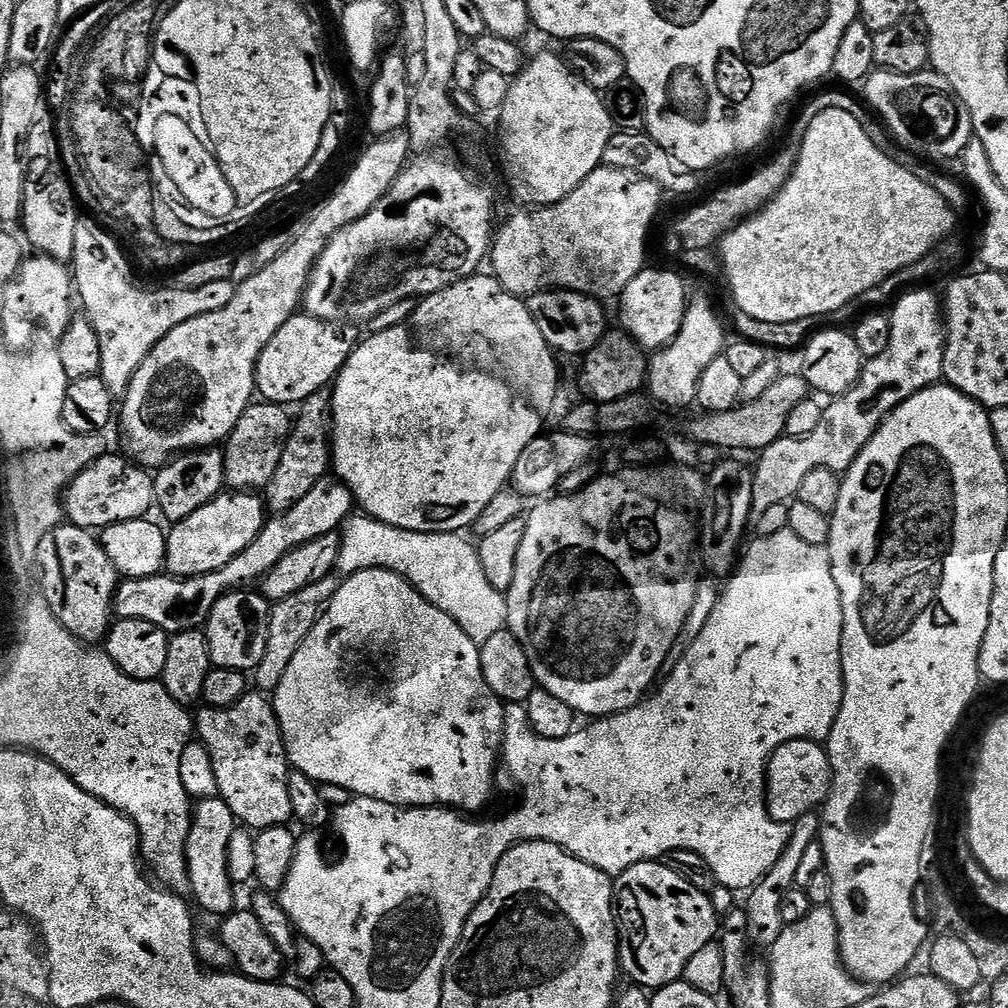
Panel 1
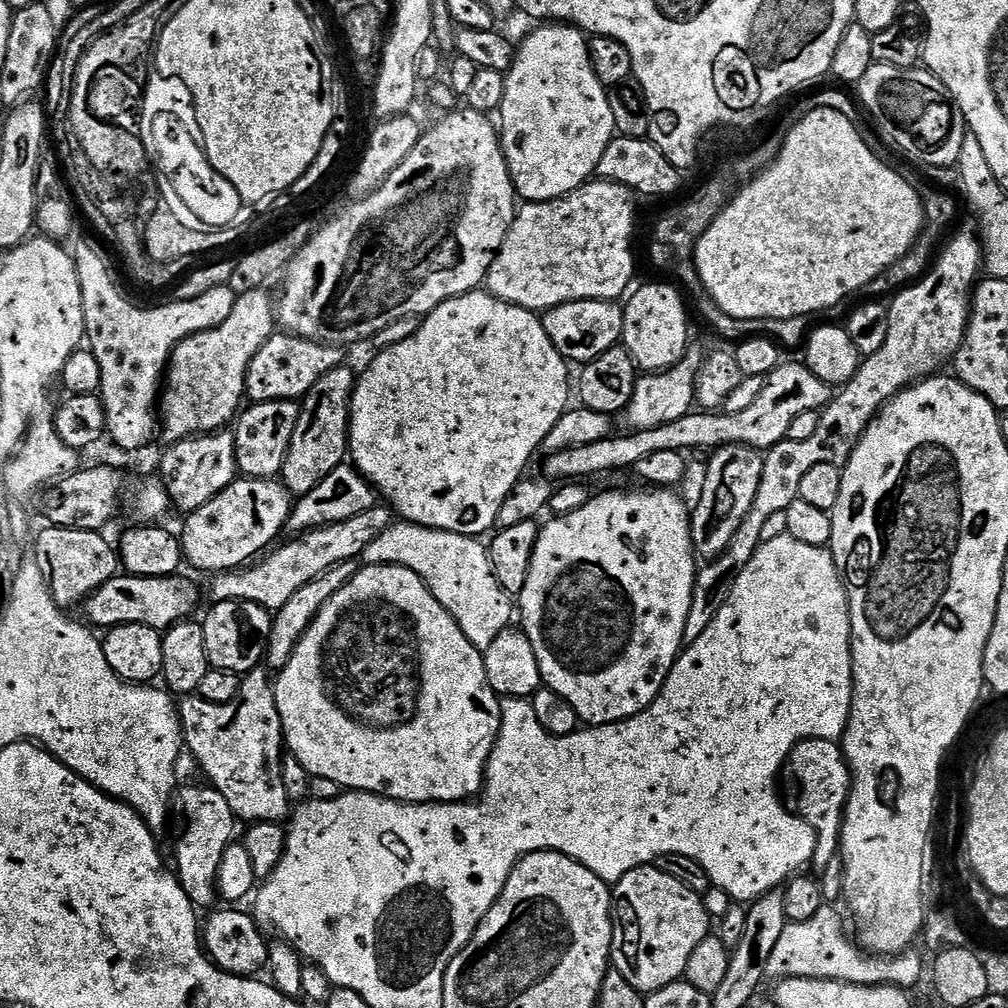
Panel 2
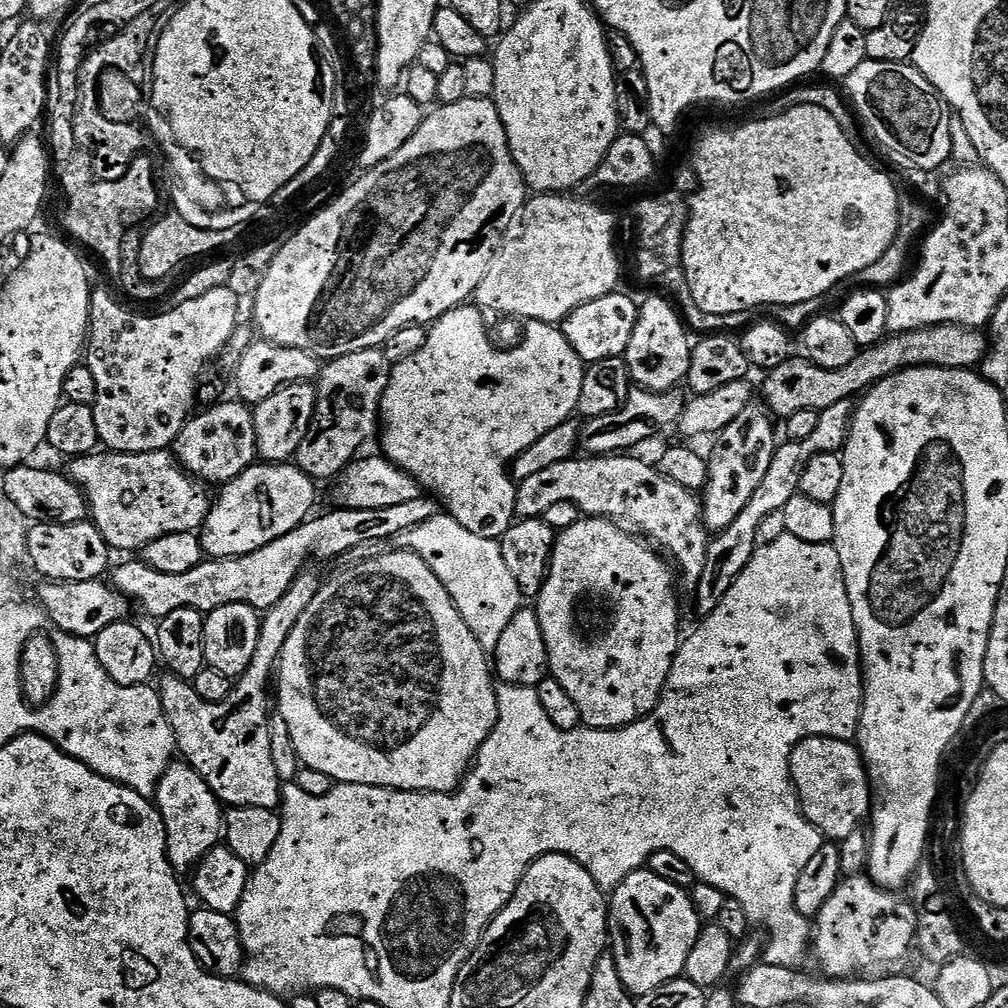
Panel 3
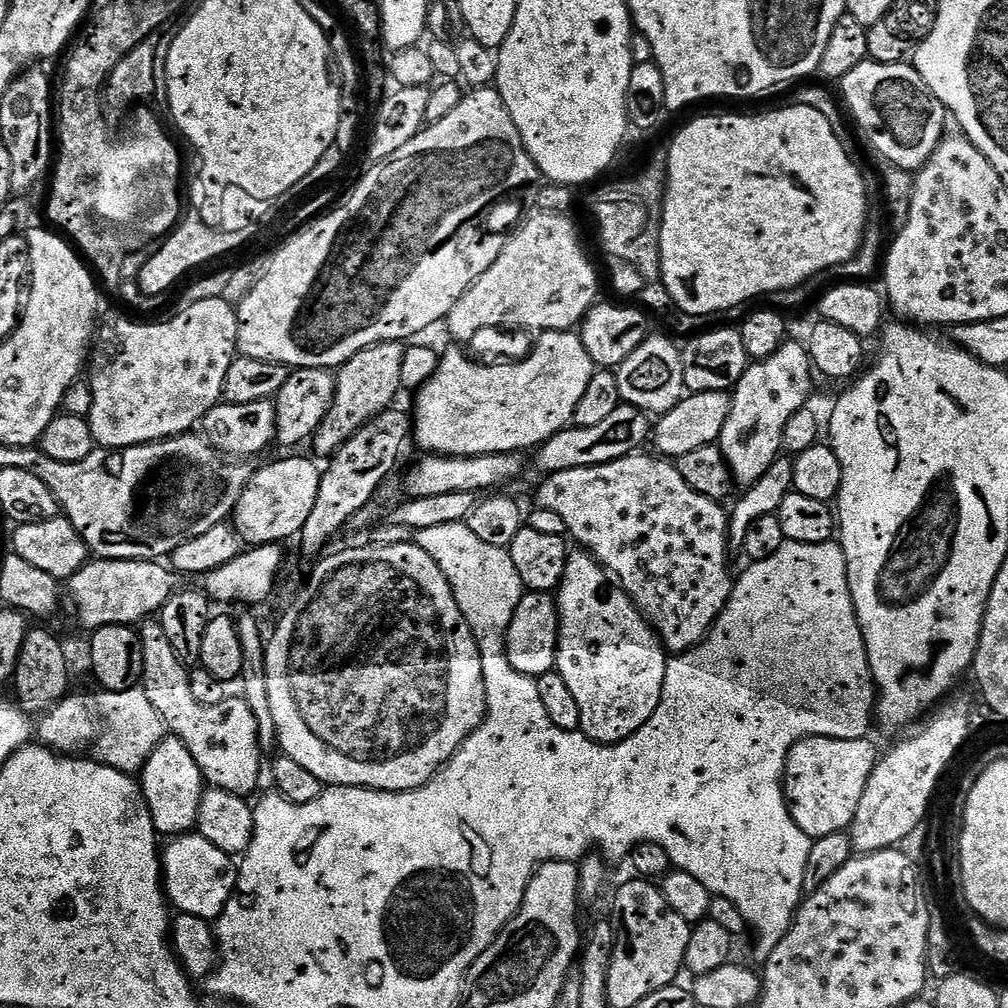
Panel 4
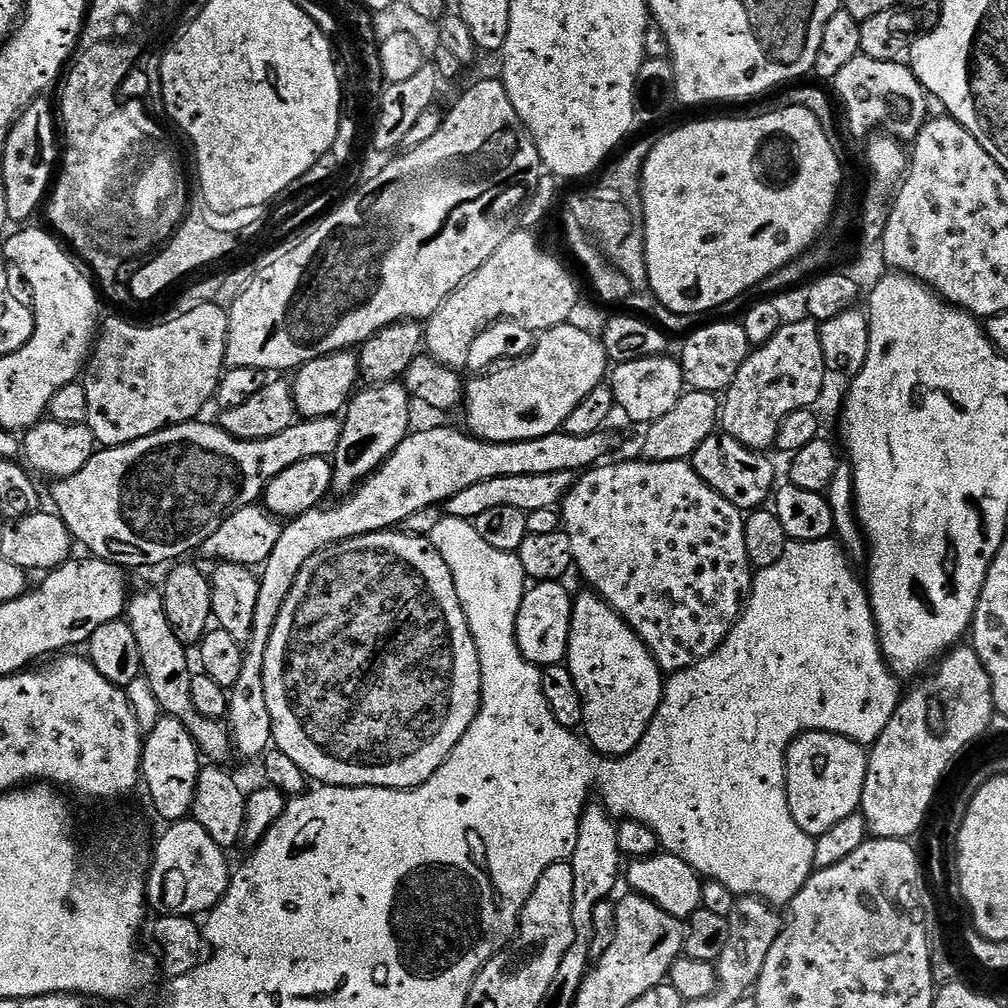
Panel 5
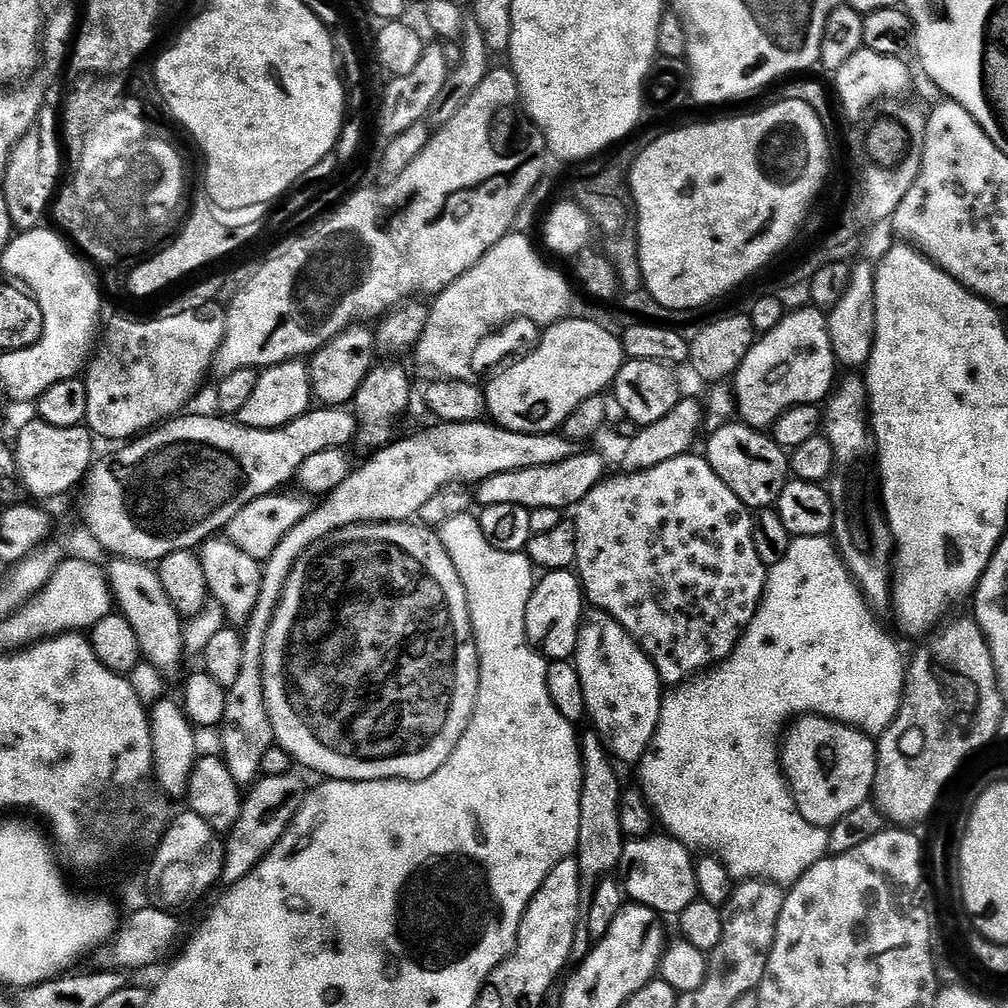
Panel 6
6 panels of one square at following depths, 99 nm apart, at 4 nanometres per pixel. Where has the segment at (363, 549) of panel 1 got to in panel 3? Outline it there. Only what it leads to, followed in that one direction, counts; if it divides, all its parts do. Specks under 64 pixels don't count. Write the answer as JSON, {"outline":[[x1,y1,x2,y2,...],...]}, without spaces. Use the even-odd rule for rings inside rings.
{"outline":[[438,514,397,536,394,544,397,549,418,554,418,558,434,570,438,582,446,586,446,594,450,594,458,614,462,614,466,626,470,626,474,638,478,638,485,652,495,653,502,630,506,630,510,618,514,618,522,606,518,582,514,582,510,570,506,570,500,541,478,538,478,534,470,534,470,530,453,516]]}

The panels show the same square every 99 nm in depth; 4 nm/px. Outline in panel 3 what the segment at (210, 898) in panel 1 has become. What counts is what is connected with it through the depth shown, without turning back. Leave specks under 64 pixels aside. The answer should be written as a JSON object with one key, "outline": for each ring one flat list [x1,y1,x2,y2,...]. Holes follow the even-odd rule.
{"outline":[[173,762,164,771,156,787,154,803,166,826,168,861,178,874,191,873,221,843,225,809,207,782,183,762]]}

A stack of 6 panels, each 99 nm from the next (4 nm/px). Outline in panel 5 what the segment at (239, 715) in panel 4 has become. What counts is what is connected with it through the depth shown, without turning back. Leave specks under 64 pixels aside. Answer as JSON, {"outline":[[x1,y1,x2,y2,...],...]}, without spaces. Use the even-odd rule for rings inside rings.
{"outline":[[148,588,145,592,131,593,126,605,126,619,130,630,134,630,134,638,138,642,140,667,143,679,150,682,150,690,154,690,154,698,158,702,161,713,178,718,190,730,194,742,200,747,201,753,208,756,209,761,224,762,228,755,232,756,234,749,229,729,219,720,208,720,199,716,194,710,194,702,190,698,190,686,194,669,188,665,189,649,170,630,170,621,166,618,164,597,159,591]]}

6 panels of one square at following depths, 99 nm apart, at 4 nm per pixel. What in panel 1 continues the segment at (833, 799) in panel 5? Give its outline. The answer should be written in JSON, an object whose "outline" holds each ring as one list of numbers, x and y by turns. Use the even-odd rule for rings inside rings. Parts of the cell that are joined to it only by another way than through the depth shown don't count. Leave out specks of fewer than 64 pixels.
{"outline":[[795,740,778,748,768,762,766,784,769,791,766,796,768,815,775,816,779,824,795,825,803,816,815,813,828,799,832,789,832,767,828,749,823,743,814,740]]}

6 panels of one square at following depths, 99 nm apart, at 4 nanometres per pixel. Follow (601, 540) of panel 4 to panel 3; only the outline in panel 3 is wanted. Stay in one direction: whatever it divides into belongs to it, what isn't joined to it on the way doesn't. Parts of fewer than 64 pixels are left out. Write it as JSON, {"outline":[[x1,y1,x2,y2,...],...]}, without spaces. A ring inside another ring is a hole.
{"outline":[[613,454,611,456,593,456,591,458,573,458,558,462,555,466,534,474,531,478,519,481,516,485,516,514,520,518,540,518,555,504,573,504,577,513,588,518,612,520,625,530,639,534,651,542,678,569,678,580,688,590,695,589,698,578,702,578,702,566,706,566,706,554,710,533,704,526,700,513,701,501,697,493,688,492,682,486,670,482,661,474,659,467,647,464,644,460,635,460,632,454]]}

